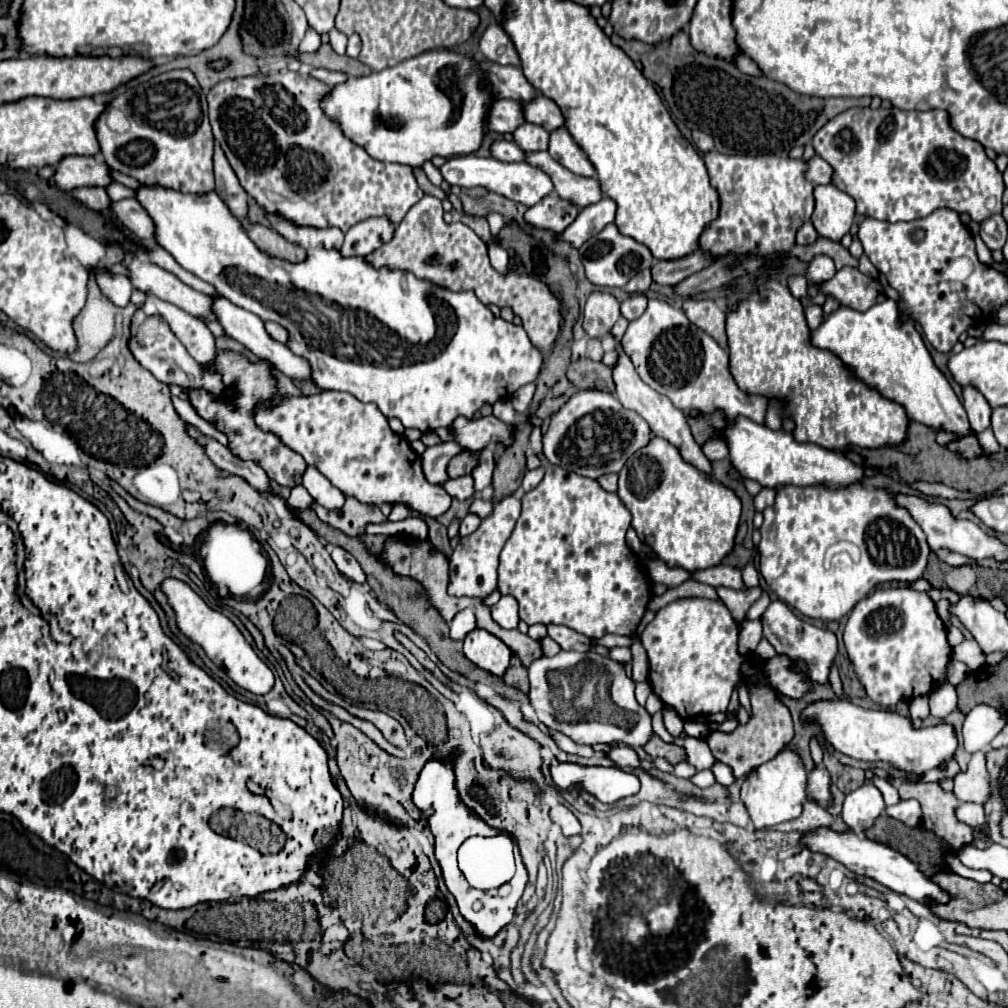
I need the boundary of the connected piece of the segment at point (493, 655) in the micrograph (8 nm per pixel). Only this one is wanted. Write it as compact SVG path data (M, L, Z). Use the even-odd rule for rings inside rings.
M487 630L469 632L463 640L463 652L475 666L493 676L503 676L511 662L511 650Z

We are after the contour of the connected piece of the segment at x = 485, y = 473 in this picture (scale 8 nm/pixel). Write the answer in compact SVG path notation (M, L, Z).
M491 448L483 450L479 454L479 464L473 468L473 480L475 480L475 490L481 492L485 486L491 484L491 474L493 474L493 452Z

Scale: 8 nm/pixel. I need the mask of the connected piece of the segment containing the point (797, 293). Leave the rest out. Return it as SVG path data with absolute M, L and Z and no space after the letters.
M801 275L792 276L789 278L791 279L787 281L787 285L791 294L797 299L806 296L808 292L808 284L806 278Z

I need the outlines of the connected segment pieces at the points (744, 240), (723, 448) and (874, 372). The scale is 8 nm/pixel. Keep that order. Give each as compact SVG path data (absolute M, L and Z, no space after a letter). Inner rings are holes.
M711 150L703 154L705 164L709 164L709 176L711 184L719 190L721 198L721 212L711 226L707 226L707 234L701 238L701 250L709 250L713 256L729 256L729 254L763 254L771 256L775 252L787 252L795 246L795 230L807 222L815 208L813 190L815 184L805 178L807 162L805 160L793 160L783 156L725 156L717 150Z
M719 438L707 442L707 446L703 448L703 454L709 458L709 460L723 460L729 456L729 450L727 450L727 444Z
M891 298L875 304L867 312L841 306L839 310L825 316L819 328L811 330L811 344L815 348L833 352L855 374L855 378L877 390L883 398L901 404L909 420L933 426L935 430L947 426L947 430L963 434L963 442L959 442L959 446L947 446L949 450L957 450L965 458L983 454L977 438L971 436L963 404L957 400L947 378L933 364L933 358L927 352L915 322L911 318L903 320L897 302Z

